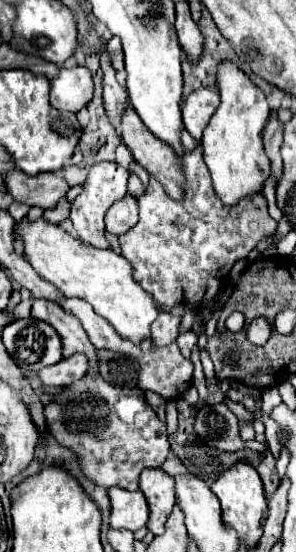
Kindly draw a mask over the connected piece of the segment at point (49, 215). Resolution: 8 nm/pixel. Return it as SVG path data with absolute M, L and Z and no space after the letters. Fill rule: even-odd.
M67 196L63 197L53 209L46 209L43 218L48 222L59 224L61 221L69 218L71 204L68 202Z

